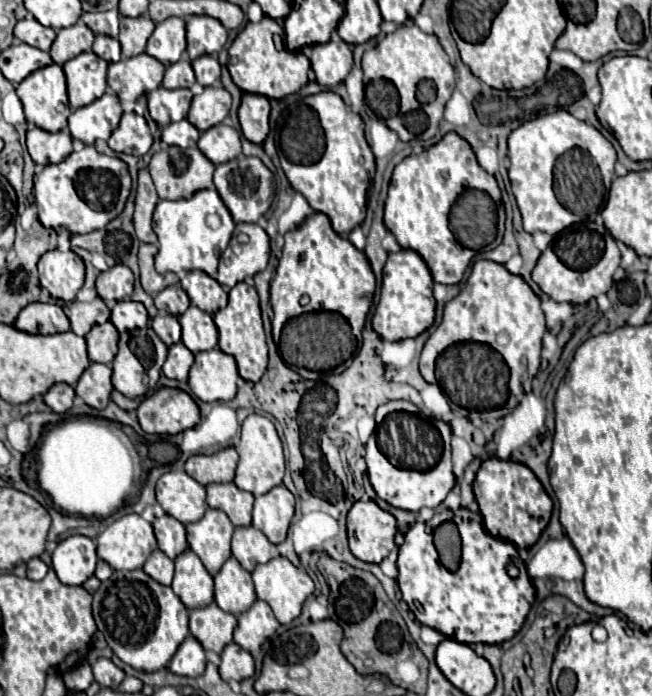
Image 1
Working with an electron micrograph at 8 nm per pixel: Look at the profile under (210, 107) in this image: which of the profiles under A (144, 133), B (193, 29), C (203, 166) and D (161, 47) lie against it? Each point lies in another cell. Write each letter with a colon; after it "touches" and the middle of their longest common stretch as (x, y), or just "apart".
A: apart
B: apart
C: apart
D: apart

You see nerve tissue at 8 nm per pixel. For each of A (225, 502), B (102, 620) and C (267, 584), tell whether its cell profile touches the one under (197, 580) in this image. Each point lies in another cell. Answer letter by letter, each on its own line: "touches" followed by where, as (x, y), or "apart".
A: apart
B: touches (179, 598)
C: apart

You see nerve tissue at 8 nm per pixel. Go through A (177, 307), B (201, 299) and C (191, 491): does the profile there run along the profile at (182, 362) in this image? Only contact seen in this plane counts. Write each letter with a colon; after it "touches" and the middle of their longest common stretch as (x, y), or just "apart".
A: apart
B: apart
C: apart

